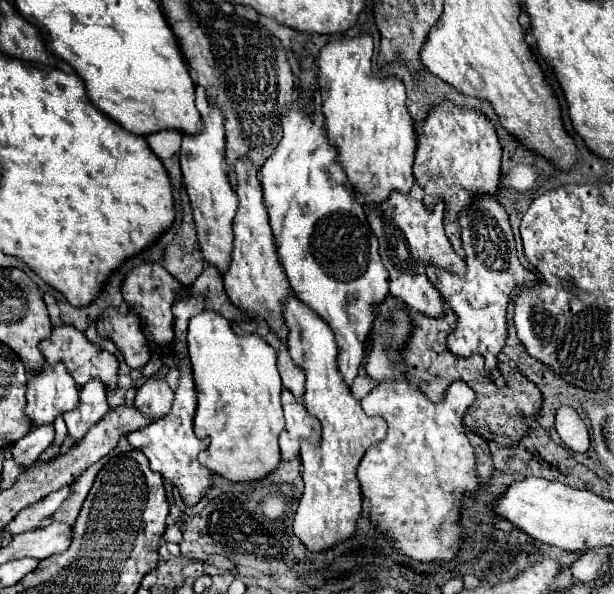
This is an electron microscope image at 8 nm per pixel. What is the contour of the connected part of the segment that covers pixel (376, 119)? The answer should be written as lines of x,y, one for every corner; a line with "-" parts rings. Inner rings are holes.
363,31
357,37
351,39
337,39
329,41
325,47
321,47
319,57
317,57
317,67
319,67
319,95
321,95
321,105
323,105
323,115
325,115
325,127
331,143
339,147
339,161
343,163
343,169
347,171
347,177
355,191
361,191
365,195
367,203
379,205
381,199
387,199
387,195
393,189
399,189
403,193
409,193
413,185
413,155
417,147
415,139
415,127
407,109
407,95
405,95
405,85
401,79
389,75
385,79
375,77
373,67
371,67
371,57
373,57
373,37

